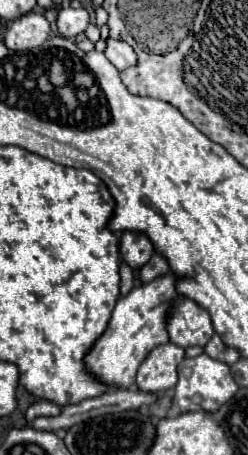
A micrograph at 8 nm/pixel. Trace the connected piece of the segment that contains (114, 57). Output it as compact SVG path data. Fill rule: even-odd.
M108 39L108 47L106 47L104 55L110 59L110 63L112 63L118 71L124 71L124 69L136 65L136 53L134 53L134 49L132 49L126 41Z

